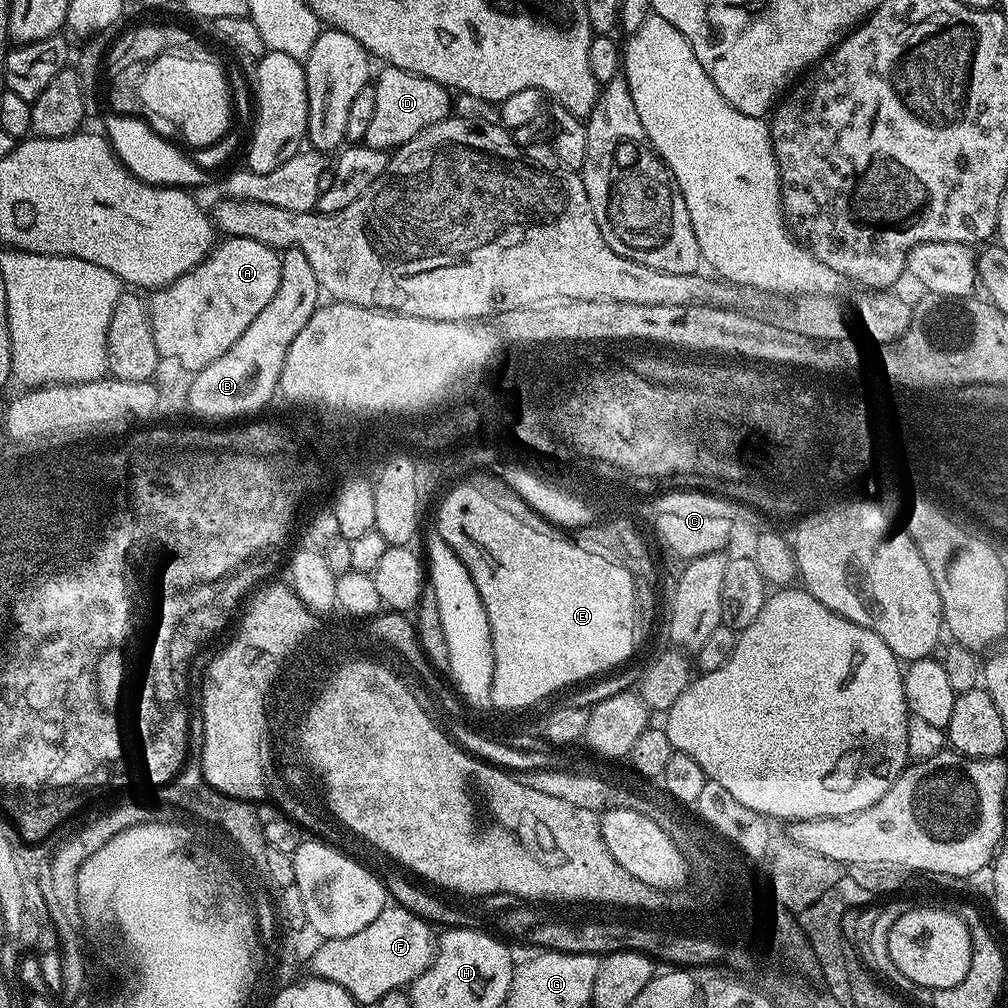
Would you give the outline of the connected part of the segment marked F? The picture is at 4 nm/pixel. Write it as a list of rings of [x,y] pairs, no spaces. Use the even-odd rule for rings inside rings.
[[[385,906],[366,930],[350,934],[350,938],[321,939],[320,945],[307,957],[307,967],[313,977],[345,988],[356,999],[357,1005],[374,1006],[382,994],[411,985],[432,965],[434,932],[432,936],[431,930],[429,921],[415,916],[410,910]]]

